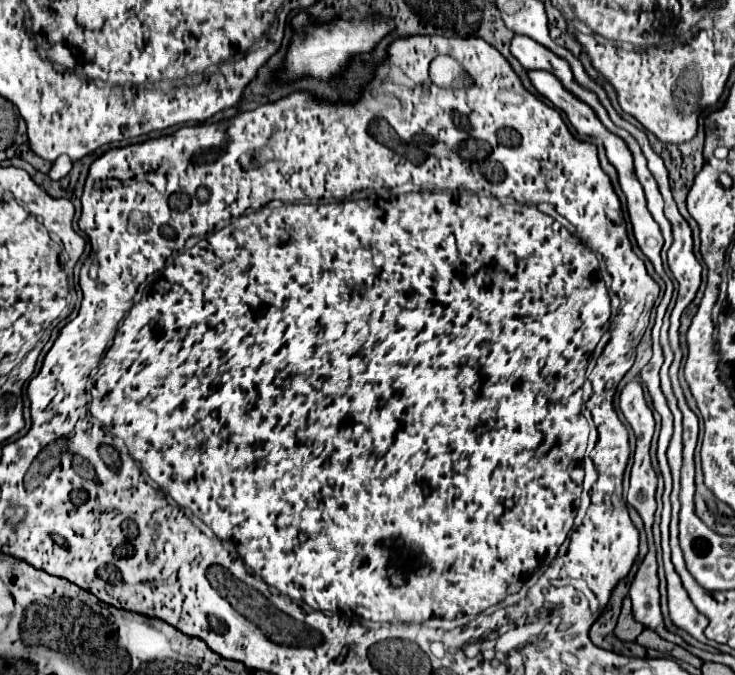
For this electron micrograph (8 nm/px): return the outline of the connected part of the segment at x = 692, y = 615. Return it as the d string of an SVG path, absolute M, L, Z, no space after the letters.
M660 523L662 531L662 553L664 553L664 571L666 571L666 589L668 589L668 609L670 609L670 619L676 627L684 629L690 633L694 639L700 643L712 645L704 637L704 627L708 625L708 619L692 605L688 593L682 587L682 581L678 573L672 567L670 561L670 545L668 545L668 523Z

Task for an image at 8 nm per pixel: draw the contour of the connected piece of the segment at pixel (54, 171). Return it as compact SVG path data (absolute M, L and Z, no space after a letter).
M62 155L62 157L58 157L54 163L52 163L52 169L50 169L50 179L62 179L64 175L68 175L68 171L72 169L72 161L70 161L70 157L68 155Z

